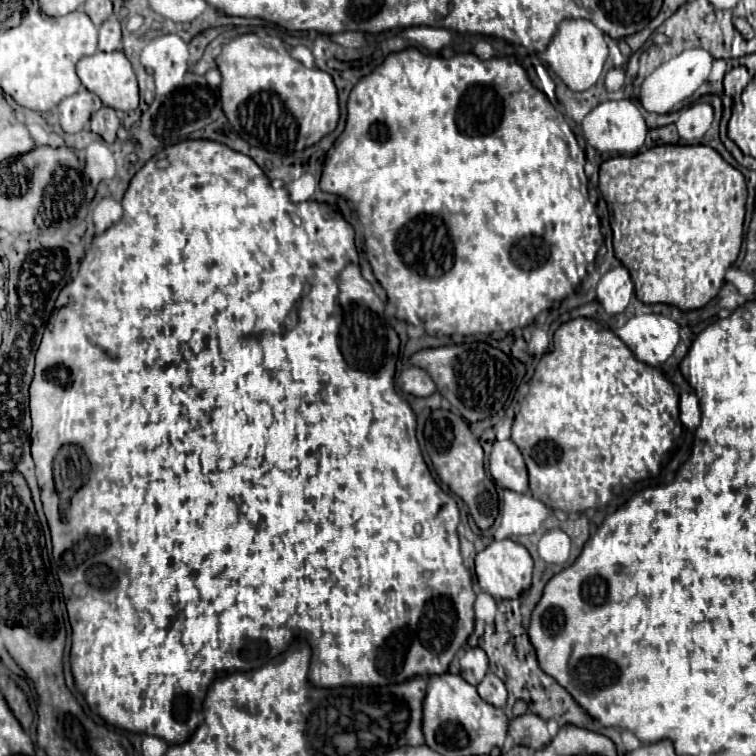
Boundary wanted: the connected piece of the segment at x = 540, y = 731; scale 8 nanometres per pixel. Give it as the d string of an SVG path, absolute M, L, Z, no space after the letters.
M523 714L523 718L513 718L509 726L509 736L513 738L515 746L527 746L531 750L541 750L551 742L547 724L535 714Z

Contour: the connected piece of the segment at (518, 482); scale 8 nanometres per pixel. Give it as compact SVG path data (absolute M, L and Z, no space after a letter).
M511 440L495 442L489 456L489 472L495 482L507 490L527 492L527 468L519 448Z

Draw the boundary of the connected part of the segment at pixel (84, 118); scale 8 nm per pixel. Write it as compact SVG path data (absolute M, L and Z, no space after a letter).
M81 88L79 92L75 92L73 96L67 96L57 106L57 114L59 114L59 124L61 124L63 132L75 134L75 132L85 130L89 126L91 114L93 114L93 94L85 88Z

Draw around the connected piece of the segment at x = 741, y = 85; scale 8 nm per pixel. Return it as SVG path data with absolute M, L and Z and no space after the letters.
M744 66L733 68L724 76L724 94L733 96L737 93L741 93L750 80L751 76L749 75L748 70Z

